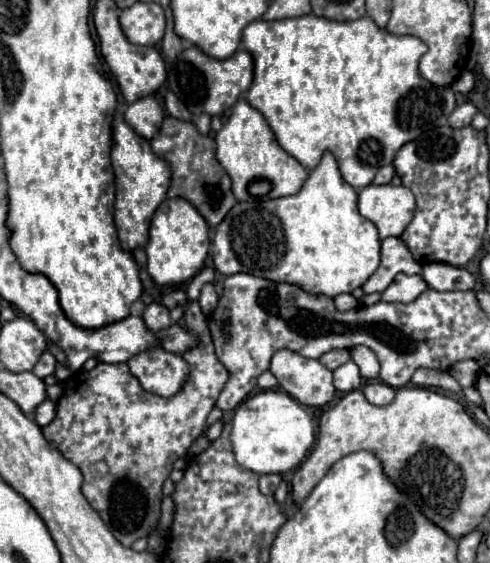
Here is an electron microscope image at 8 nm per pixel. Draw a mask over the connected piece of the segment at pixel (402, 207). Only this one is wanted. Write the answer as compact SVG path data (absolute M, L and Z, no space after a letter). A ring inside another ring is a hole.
M370 184L358 192L358 208L380 232L380 238L400 236L414 214L414 194L406 186Z

